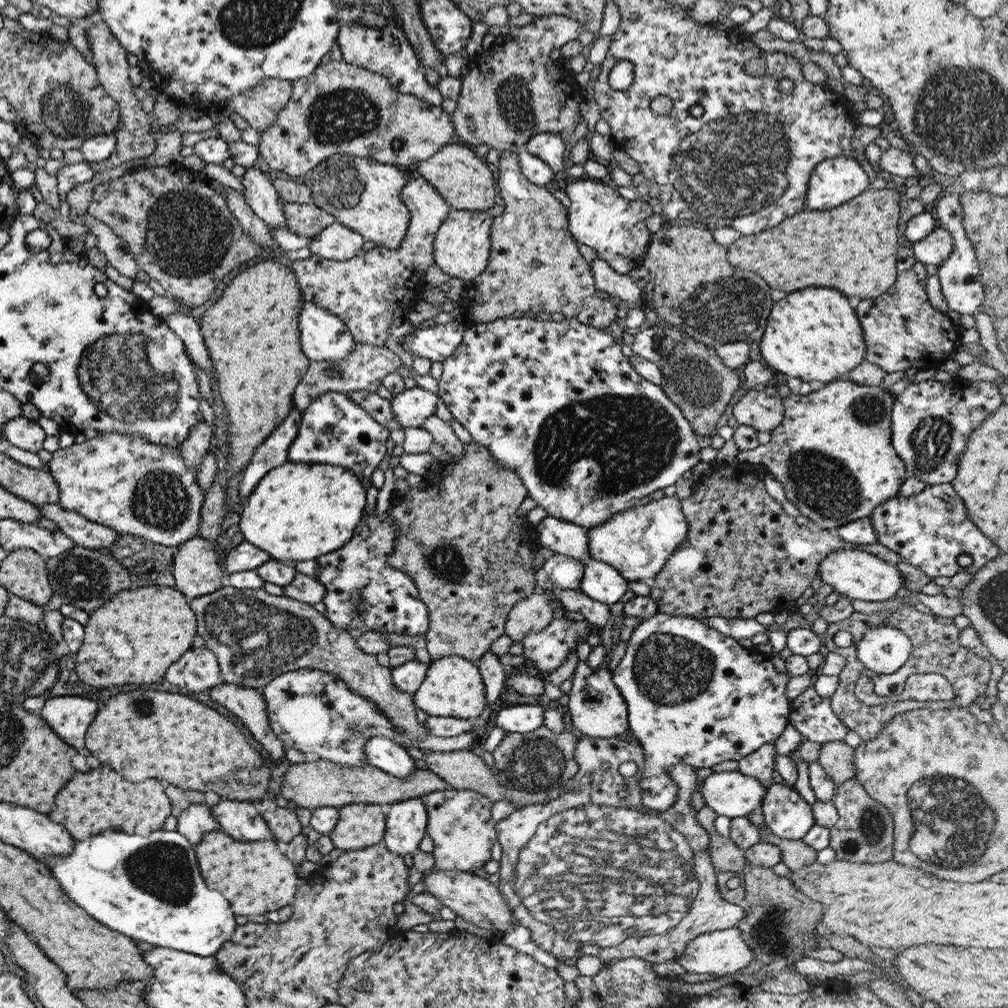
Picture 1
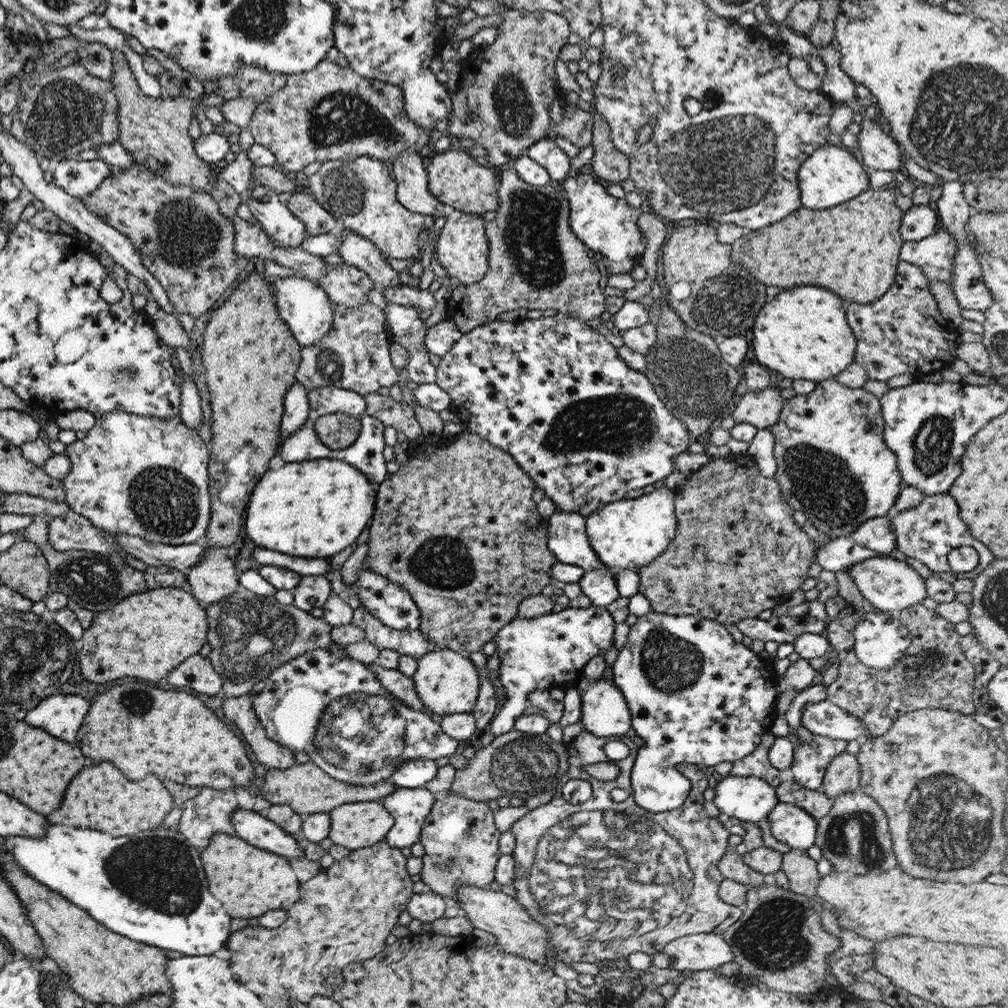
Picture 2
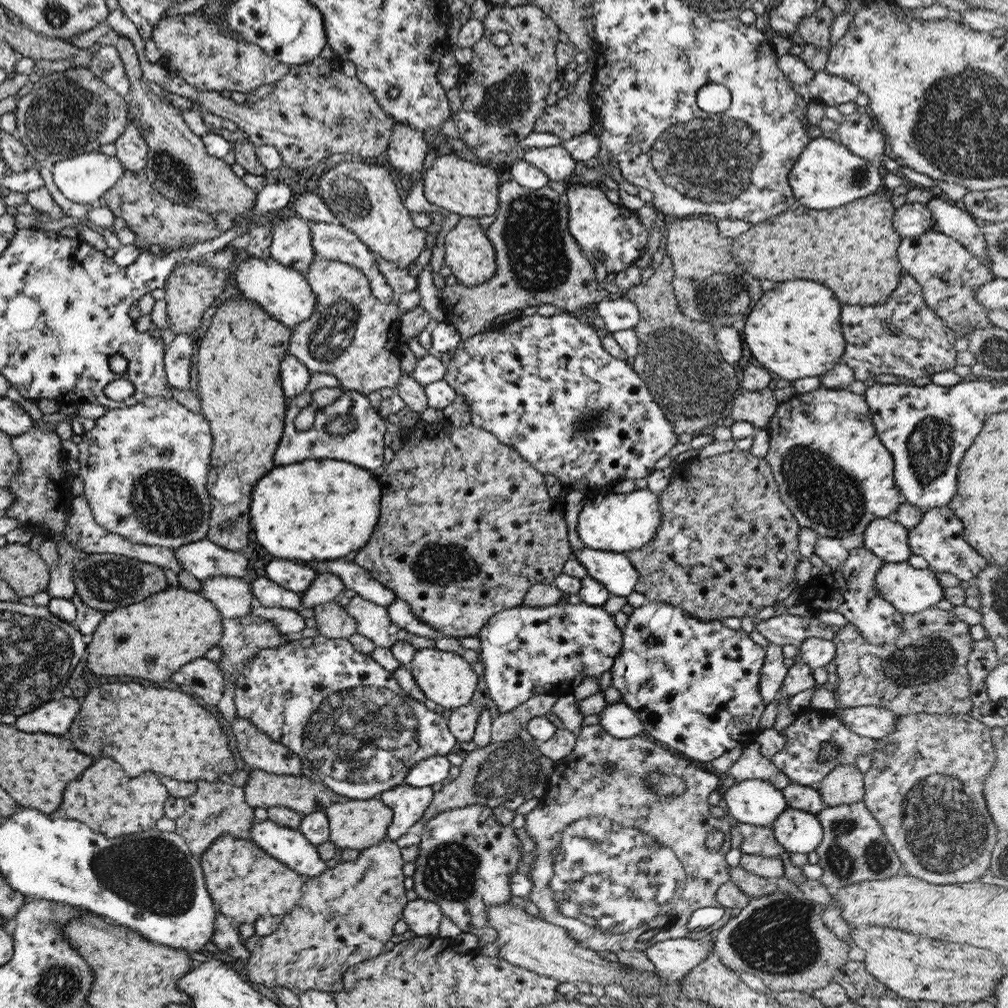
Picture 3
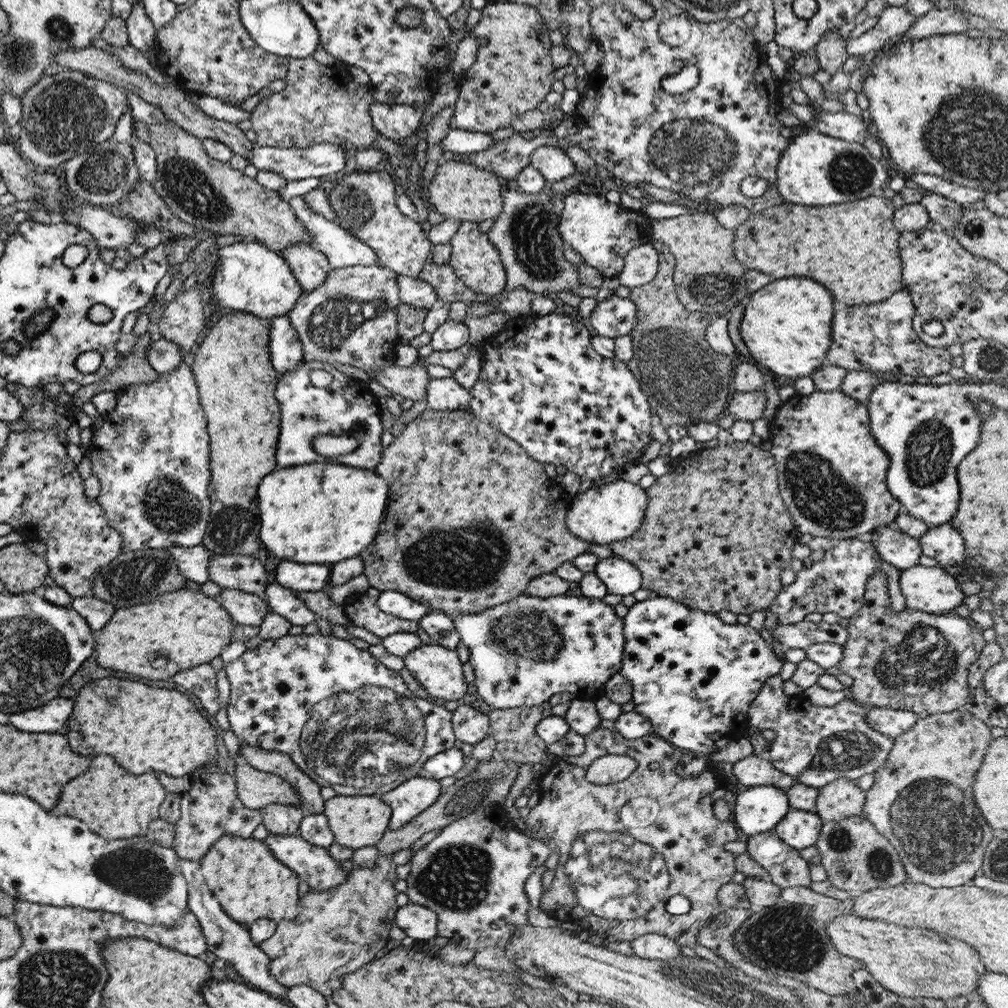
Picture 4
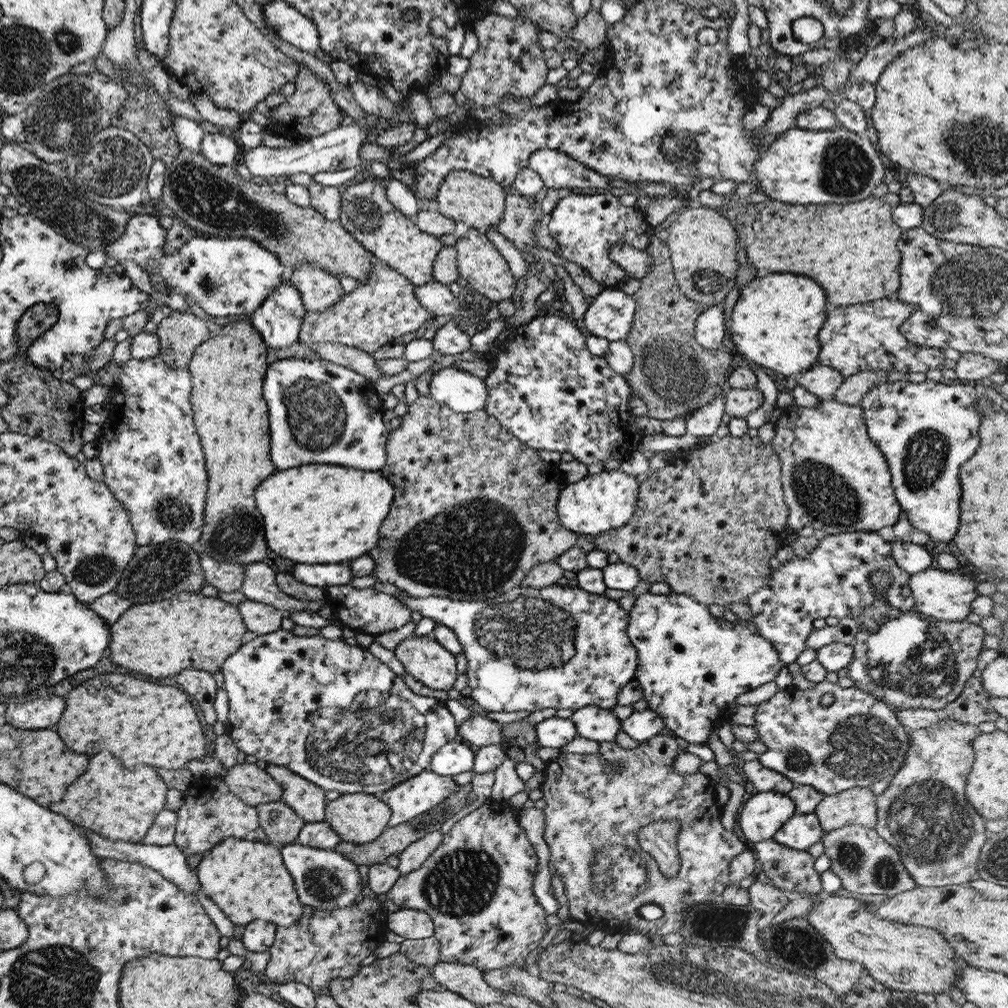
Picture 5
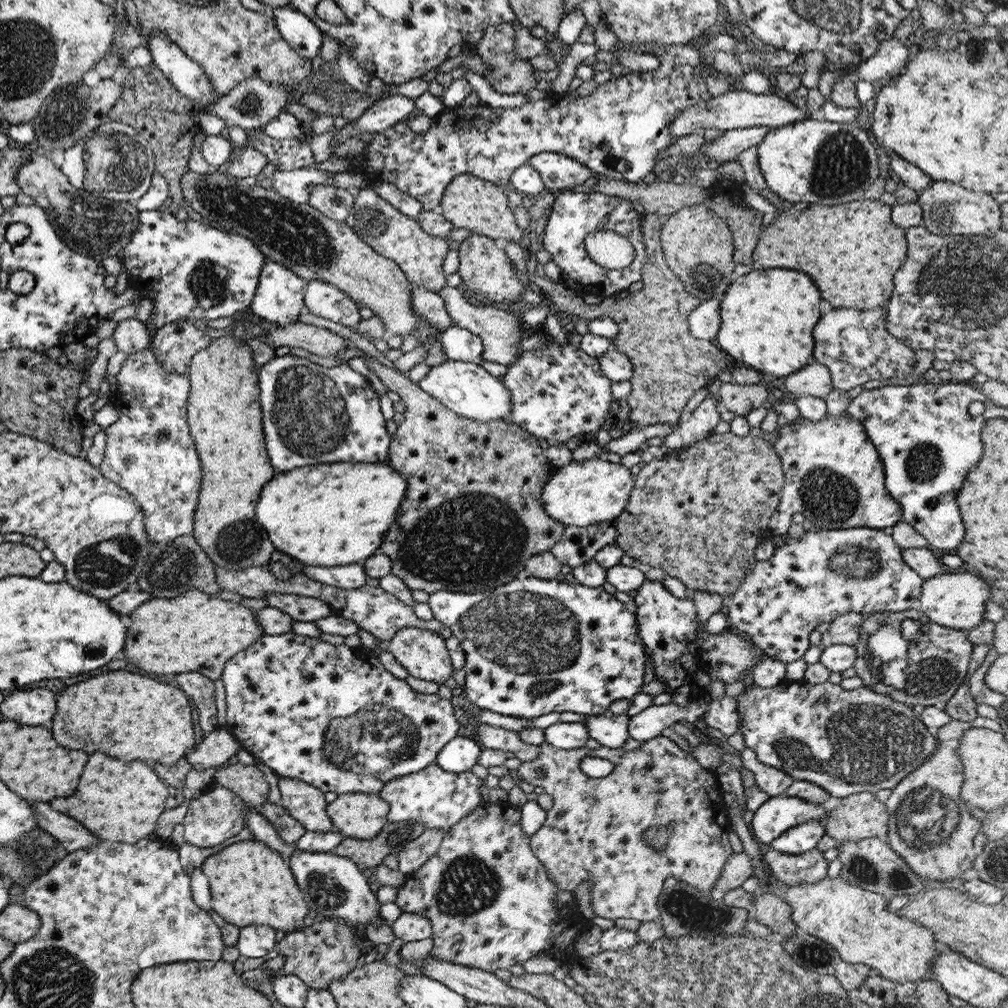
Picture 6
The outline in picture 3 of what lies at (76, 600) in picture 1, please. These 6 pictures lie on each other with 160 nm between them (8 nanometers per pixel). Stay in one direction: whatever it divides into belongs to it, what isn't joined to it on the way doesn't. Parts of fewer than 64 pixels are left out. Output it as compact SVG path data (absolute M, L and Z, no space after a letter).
M87 553L72 564L70 577L75 587L75 595L79 597L80 602L103 612L127 606L127 602L135 604L146 596L168 587L163 571L157 565L141 562L135 558L128 559L119 554Z

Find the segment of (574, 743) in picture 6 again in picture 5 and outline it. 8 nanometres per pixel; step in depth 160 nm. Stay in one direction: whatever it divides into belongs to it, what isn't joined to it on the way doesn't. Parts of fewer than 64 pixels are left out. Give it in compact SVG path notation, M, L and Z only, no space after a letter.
M549 717L534 726L536 741L541 747L561 749L572 738L575 738L576 730L569 719Z

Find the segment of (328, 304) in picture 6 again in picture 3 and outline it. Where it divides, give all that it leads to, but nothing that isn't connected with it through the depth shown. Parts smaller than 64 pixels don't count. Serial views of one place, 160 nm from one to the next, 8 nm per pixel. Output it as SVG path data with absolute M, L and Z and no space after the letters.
M278 216L268 220L271 240L268 246L270 258L281 266L304 274L315 256L310 243L310 226L297 216Z

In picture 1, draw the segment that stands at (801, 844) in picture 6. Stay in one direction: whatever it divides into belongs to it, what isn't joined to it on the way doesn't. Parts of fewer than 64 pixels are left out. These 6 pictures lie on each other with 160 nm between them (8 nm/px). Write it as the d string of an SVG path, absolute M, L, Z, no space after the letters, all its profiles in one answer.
M774 783L765 787L760 804L764 825L779 838L802 840L814 825L810 805L795 789Z

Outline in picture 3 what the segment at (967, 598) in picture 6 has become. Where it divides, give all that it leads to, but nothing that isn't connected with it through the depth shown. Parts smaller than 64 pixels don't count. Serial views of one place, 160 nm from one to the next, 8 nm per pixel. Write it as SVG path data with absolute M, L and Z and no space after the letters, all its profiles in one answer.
M907 562L883 563L879 565L874 576L876 595L886 600L902 614L913 614L926 608L935 607L935 604L942 598L943 588L937 583L933 573L928 568L913 568Z

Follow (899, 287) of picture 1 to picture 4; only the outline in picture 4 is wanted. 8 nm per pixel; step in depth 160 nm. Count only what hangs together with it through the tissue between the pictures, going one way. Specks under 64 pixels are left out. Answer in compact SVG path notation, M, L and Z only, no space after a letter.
M900 288L890 297L867 306L845 306L833 314L830 345L826 352L825 364L833 365L846 371L875 370L892 372L900 376L925 376L948 372L952 357L945 348L927 346L913 332L912 318L915 307L909 291Z

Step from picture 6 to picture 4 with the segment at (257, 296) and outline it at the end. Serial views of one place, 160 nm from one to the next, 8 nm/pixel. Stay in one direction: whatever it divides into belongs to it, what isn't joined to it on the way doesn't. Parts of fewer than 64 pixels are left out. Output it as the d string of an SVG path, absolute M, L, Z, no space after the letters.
M282 314L267 320L270 322L269 354L273 368L277 372L289 372L297 368L302 361L302 348L287 315Z

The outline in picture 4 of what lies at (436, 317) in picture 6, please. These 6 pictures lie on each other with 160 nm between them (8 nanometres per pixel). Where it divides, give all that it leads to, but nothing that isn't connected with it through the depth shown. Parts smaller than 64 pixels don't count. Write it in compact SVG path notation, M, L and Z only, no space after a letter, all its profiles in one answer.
M351 266L330 269L324 281L311 292L296 300L294 307L286 314L290 325L302 348L302 361L347 364L363 370L365 374L374 372L380 366L392 364L394 350L399 343L396 331L398 299L395 272L380 266Z

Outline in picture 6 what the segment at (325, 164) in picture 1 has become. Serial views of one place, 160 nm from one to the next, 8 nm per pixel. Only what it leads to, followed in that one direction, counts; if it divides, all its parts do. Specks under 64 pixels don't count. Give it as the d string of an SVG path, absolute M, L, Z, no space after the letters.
M367 184L354 193L353 202L352 210L345 217L344 223L367 246L392 260L412 285L435 293L446 285L443 279L445 274L441 269L443 258L448 250L446 238L434 237L423 232L415 219L401 214L386 200L375 194Z

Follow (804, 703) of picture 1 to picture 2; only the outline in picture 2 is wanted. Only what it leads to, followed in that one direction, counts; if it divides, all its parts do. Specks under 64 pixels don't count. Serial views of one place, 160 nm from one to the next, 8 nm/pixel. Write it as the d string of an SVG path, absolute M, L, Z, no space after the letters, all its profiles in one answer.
M826 699L802 708L800 726L811 734L826 736L833 740L861 741L868 736L866 728L854 714L841 710Z

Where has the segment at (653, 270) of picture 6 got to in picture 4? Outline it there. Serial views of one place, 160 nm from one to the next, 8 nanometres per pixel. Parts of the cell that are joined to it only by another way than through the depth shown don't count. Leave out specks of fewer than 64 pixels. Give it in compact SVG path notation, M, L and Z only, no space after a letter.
M664 250L658 253L658 265L654 277L647 283L630 289L629 300L636 306L636 323L628 332L632 338L633 356L626 363L637 378L641 392L645 394L650 411L660 421L663 429L673 425L689 426L694 423L717 420L725 411L732 393L733 366L727 356L715 352L705 340L706 326L712 316L702 312L685 310L674 289L672 274L673 255Z

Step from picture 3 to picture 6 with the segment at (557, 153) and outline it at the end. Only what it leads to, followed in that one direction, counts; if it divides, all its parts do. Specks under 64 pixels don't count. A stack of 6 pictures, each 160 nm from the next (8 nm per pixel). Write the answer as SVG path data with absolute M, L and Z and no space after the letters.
M554 152L530 156L527 163L538 172L547 195L579 186L591 176L591 171L583 164Z

